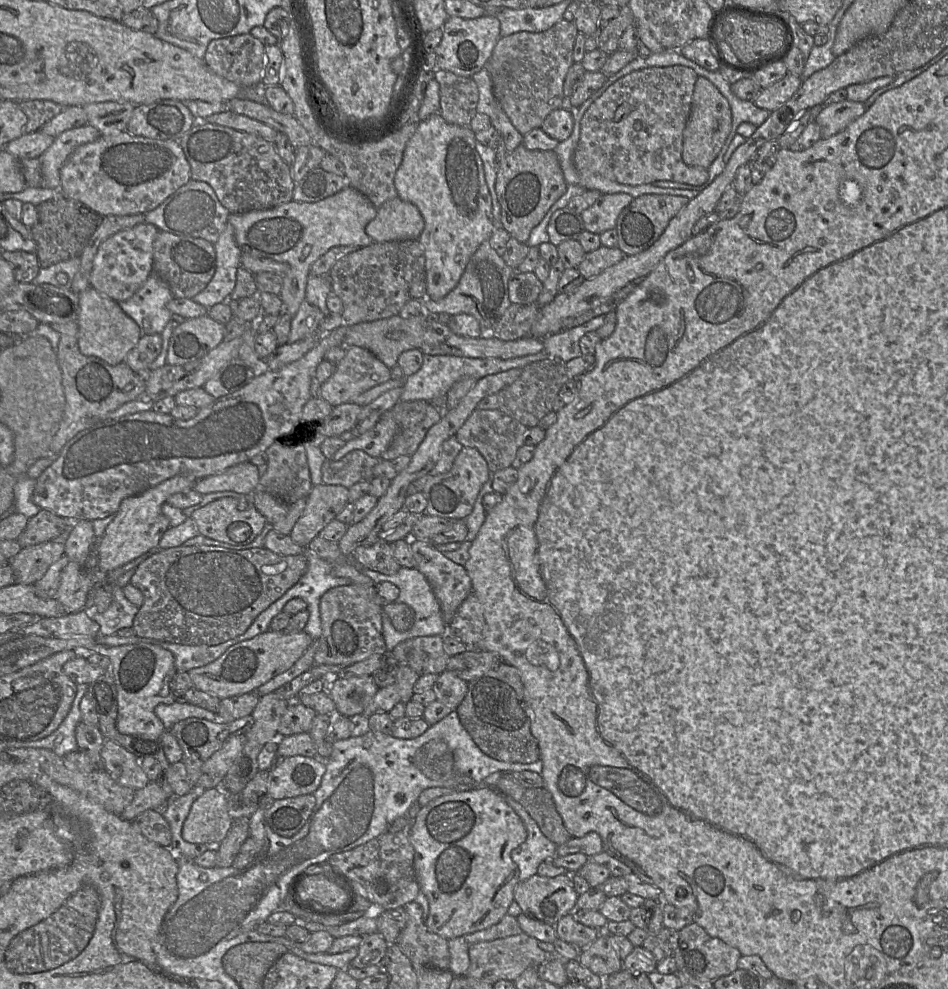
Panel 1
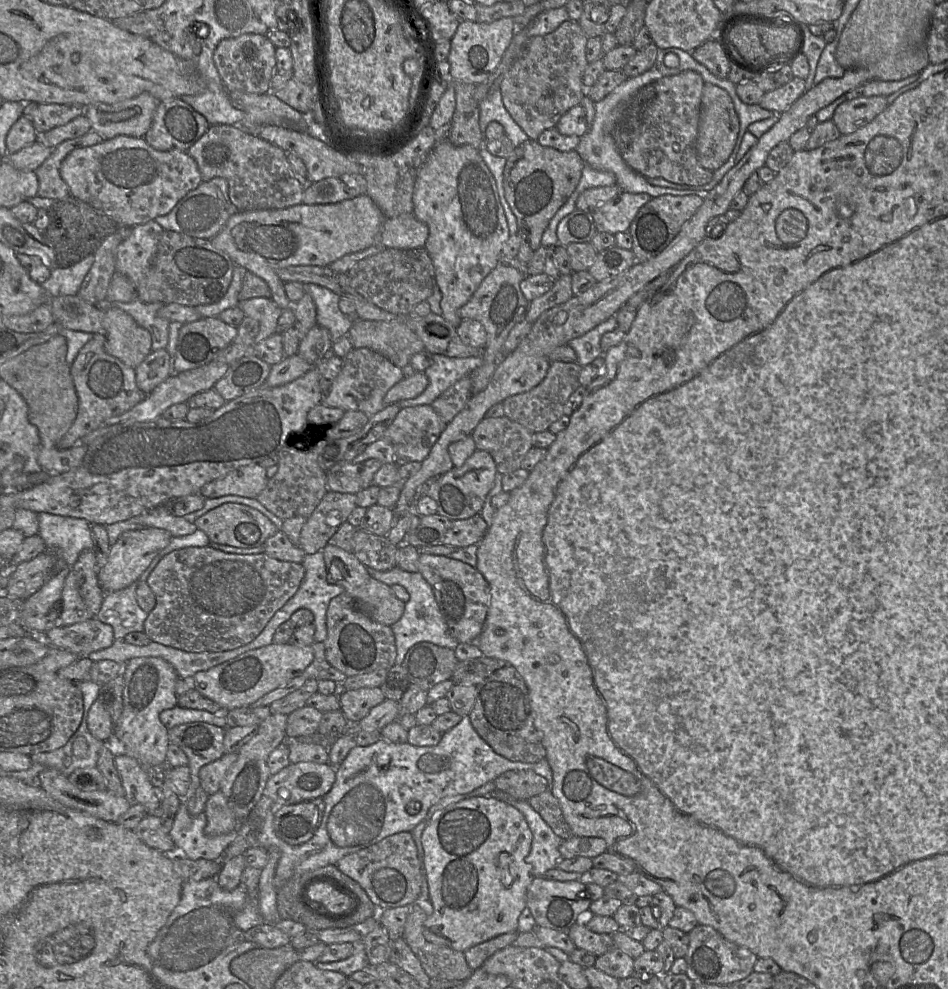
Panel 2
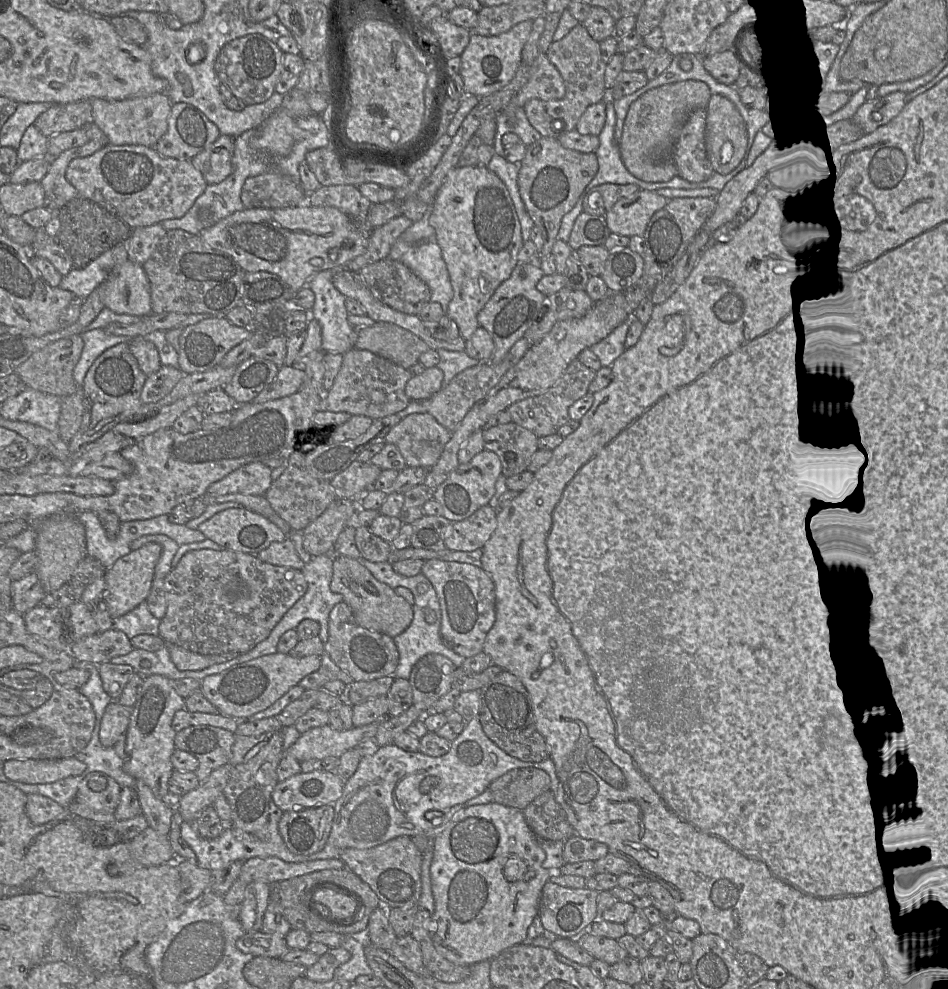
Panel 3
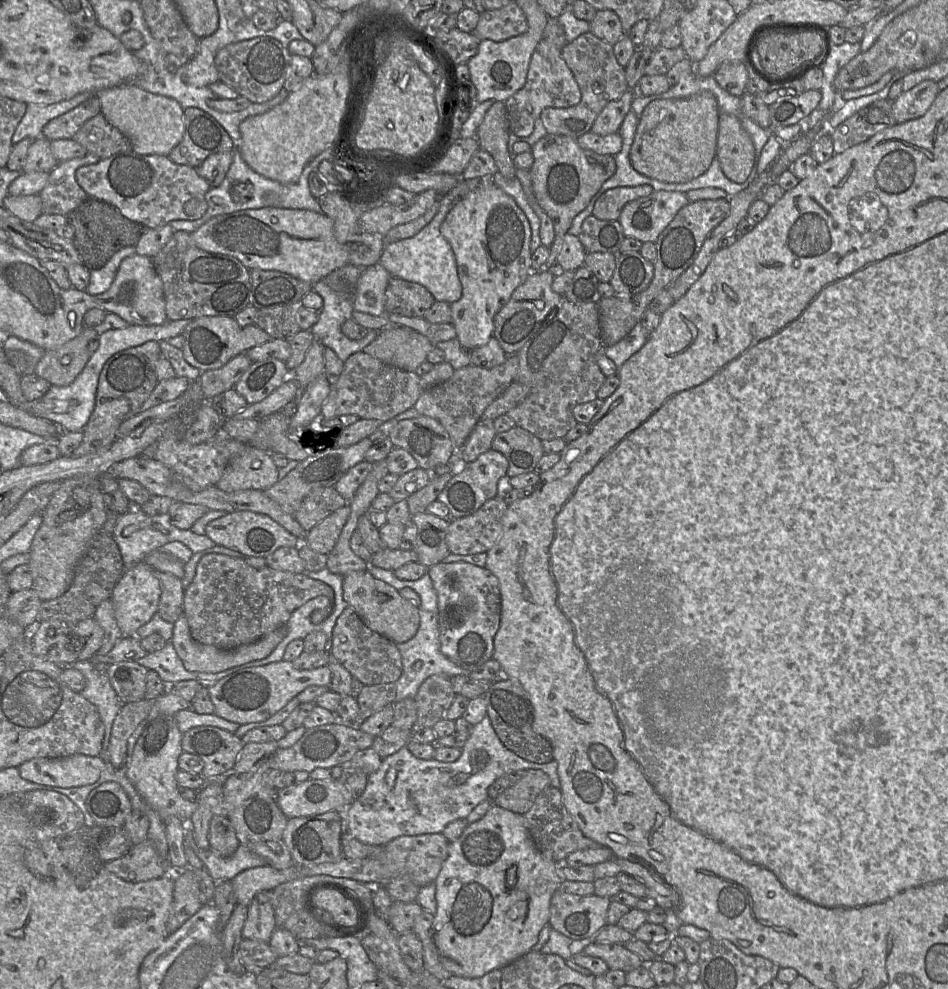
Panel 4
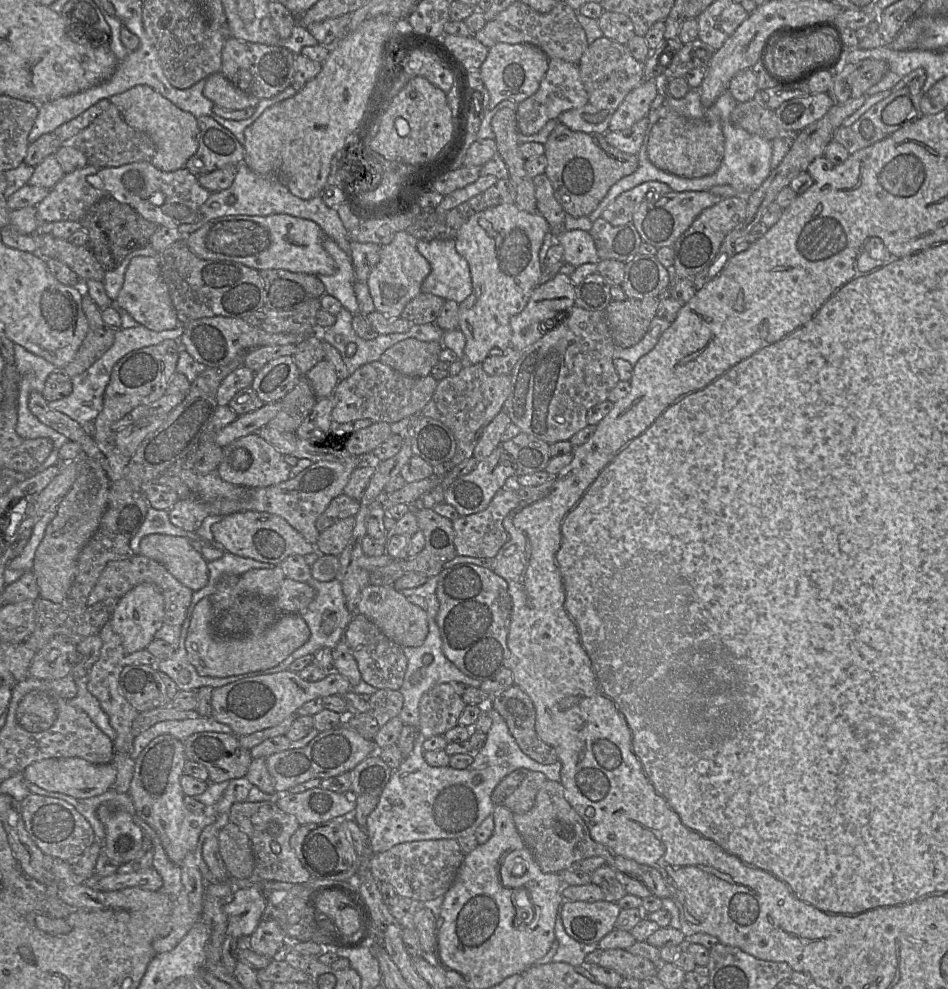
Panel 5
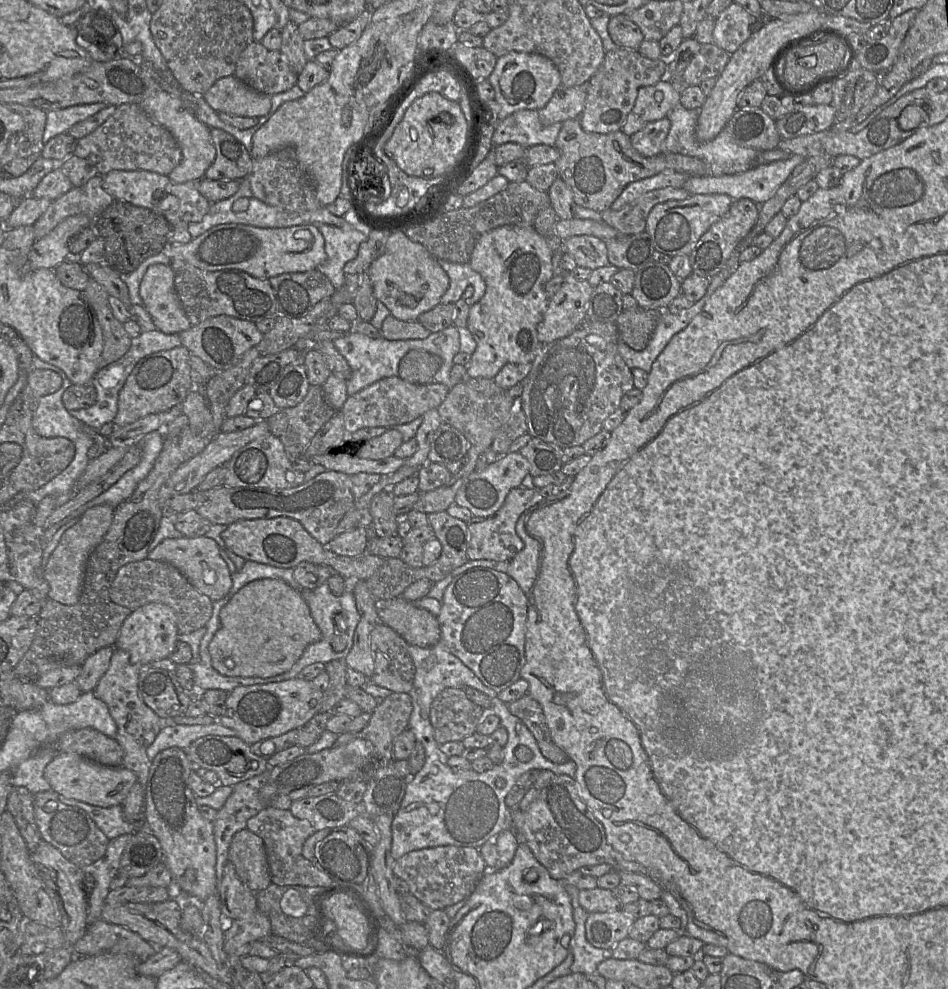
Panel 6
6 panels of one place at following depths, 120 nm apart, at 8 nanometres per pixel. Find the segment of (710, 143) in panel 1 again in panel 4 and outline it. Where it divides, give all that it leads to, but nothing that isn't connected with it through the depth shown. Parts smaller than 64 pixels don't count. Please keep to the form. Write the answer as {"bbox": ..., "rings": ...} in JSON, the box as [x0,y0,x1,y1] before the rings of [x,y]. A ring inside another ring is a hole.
{"bbox":[716,113,753,183],"rings":[[[719,113],[716,158],[724,175],[736,183],[745,182],[753,171],[753,141],[734,115]]]}

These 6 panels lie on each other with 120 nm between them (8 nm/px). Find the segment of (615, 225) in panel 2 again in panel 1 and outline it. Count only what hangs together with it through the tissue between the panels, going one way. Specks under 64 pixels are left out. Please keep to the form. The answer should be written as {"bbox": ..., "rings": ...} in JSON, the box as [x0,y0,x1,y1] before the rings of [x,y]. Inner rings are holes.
{"bbox":[580,193,634,234],"rings":[[[627,193],[602,194],[592,206],[580,213],[584,229],[595,234],[614,229],[619,214],[633,199],[634,197]]]}

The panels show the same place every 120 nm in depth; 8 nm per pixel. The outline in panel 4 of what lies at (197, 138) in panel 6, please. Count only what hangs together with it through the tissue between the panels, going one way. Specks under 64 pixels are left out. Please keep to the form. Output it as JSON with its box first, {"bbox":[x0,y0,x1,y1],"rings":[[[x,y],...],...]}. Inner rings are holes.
{"bbox":[96,83,184,156],"rings":[[[126,83],[117,87],[105,89],[96,94],[101,103],[101,114],[122,134],[132,145],[132,151],[139,155],[167,156],[182,140],[184,135],[184,109],[174,99],[148,92],[134,83]]]}

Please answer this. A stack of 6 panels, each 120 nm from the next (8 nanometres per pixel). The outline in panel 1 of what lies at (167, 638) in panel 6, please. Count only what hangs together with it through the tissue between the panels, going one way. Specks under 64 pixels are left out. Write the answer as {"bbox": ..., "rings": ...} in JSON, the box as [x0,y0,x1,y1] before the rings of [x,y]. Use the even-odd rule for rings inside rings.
{"bbox":[98,475,193,573],"rings":[[[182,475],[173,476],[143,493],[124,499],[118,511],[112,516],[104,535],[98,539],[100,570],[109,573],[142,554],[158,548],[164,533],[171,527],[162,513],[162,506],[175,493],[193,488],[193,479]]]}

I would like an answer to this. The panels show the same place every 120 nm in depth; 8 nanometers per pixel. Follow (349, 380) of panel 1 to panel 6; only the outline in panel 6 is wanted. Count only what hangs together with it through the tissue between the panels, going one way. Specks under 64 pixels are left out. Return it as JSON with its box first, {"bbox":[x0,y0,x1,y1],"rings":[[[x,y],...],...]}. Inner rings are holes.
{"bbox":[337,376,449,433],"rings":[[[398,376],[389,377],[349,396],[343,408],[337,412],[340,412],[348,433],[362,428],[392,427],[410,423],[425,412],[438,408],[446,399],[448,392],[449,388],[444,384],[432,382],[425,385],[415,385]]]}

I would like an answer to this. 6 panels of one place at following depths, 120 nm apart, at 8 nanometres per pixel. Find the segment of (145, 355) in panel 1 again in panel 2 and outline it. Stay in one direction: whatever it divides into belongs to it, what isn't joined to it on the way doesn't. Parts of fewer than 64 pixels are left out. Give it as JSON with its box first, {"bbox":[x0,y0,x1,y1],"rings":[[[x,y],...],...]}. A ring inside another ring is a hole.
{"bbox":[134,349,174,395],"rings":[[[166,349],[151,351],[134,370],[136,385],[146,395],[174,373]]]}

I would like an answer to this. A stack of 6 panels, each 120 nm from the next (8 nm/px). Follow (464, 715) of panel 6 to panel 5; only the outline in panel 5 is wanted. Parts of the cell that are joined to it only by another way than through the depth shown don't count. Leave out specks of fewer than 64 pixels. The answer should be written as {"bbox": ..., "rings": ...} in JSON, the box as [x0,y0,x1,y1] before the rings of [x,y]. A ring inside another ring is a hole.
{"bbox":[419,683,466,738],"rings":[[[442,683],[433,686],[422,696],[419,703],[419,734],[424,738],[444,736],[444,734],[457,726],[459,718],[466,707],[465,702],[455,691],[453,684]]]}

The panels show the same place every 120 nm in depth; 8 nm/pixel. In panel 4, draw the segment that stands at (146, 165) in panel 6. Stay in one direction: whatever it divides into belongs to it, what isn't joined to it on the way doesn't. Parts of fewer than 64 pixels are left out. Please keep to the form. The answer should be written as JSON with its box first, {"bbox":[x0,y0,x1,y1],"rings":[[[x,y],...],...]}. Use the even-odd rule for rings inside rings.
{"bbox":[72,113,133,159],"rings":[[[101,113],[86,121],[72,139],[100,159],[133,152],[129,139]]]}

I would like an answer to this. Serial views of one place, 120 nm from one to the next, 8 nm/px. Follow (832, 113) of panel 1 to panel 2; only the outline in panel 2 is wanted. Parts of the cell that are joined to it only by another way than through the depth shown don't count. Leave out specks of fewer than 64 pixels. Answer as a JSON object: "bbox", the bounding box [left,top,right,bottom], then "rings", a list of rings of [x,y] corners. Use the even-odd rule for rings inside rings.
{"bbox":[832,96,890,135],"rings":[[[860,96],[841,103],[832,120],[842,135],[854,133],[866,126],[890,104],[885,96]]]}

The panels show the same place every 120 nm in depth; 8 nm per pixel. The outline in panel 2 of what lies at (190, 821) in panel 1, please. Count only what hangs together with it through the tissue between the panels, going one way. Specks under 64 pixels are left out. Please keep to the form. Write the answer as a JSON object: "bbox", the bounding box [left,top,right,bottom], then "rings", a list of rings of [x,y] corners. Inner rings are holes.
{"bbox":[204,790,238,836],"rings":[[[221,790],[208,797],[204,814],[207,819],[204,834],[207,836],[226,834],[238,827],[238,821]]]}

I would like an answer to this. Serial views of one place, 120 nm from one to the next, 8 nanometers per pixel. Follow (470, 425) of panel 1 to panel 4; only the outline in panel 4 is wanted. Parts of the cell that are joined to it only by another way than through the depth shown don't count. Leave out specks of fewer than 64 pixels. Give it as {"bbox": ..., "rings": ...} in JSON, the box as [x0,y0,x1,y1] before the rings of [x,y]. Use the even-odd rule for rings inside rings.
{"bbox":[491,426,545,478],"rings":[[[518,426],[497,433],[491,448],[501,452],[507,458],[507,476],[510,478],[535,471],[545,454],[542,440]]]}

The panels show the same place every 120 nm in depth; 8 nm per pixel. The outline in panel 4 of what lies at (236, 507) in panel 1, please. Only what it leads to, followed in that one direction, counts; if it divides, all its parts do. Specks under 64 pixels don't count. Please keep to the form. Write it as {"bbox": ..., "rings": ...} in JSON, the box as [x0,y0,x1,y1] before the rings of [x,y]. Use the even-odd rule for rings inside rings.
{"bbox":[206,511,301,559],"rings":[[[251,511],[226,513],[206,526],[206,535],[217,545],[240,552],[245,557],[266,559],[281,547],[297,548],[301,541],[265,514]]]}

